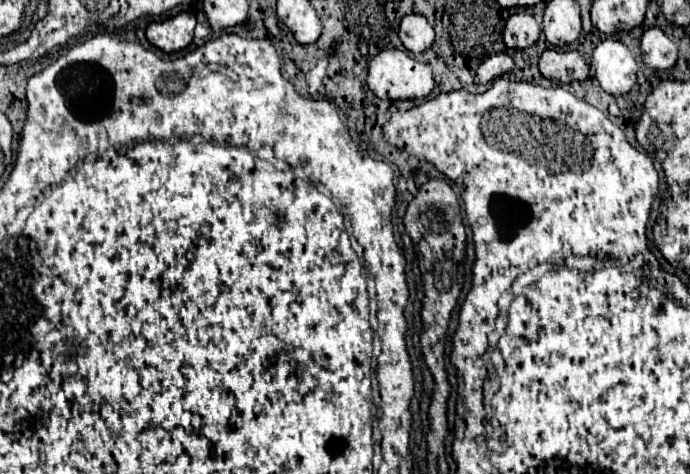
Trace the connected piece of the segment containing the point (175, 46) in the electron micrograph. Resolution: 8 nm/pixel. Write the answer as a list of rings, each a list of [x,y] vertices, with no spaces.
[[[181,12],[163,22],[151,22],[145,36],[153,46],[161,48],[163,52],[177,52],[191,44],[193,28],[195,16],[189,12]]]

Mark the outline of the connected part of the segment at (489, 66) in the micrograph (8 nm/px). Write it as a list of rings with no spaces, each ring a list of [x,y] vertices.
[[[495,54],[495,56],[489,56],[477,70],[477,82],[481,84],[487,84],[495,78],[499,78],[501,74],[509,72],[513,68],[513,60],[511,56],[507,54]]]

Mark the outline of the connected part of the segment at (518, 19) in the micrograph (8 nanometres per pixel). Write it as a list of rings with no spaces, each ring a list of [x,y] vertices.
[[[517,12],[507,20],[503,28],[503,42],[509,48],[523,50],[527,46],[533,46],[539,40],[539,34],[541,30],[535,18],[529,12]]]

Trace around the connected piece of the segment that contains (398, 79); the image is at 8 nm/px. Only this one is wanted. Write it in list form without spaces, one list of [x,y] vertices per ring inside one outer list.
[[[385,48],[375,54],[369,62],[367,86],[371,92],[383,100],[407,100],[407,98],[425,98],[433,90],[433,74],[431,68],[423,62],[413,60],[407,52],[397,48]]]

